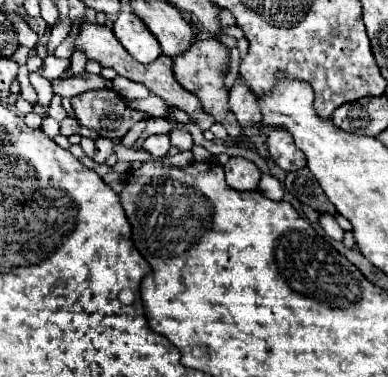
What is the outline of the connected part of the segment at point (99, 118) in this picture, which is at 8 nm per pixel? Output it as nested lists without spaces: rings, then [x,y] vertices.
[[[110,90],[82,92],[82,94],[72,98],[72,108],[74,108],[74,114],[76,114],[76,118],[82,126],[88,126],[88,128],[96,130],[104,138],[116,138],[116,140],[122,138],[138,120],[146,118],[144,112],[136,112],[136,110],[128,108],[126,102],[120,96],[114,96]]]

